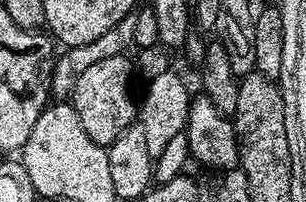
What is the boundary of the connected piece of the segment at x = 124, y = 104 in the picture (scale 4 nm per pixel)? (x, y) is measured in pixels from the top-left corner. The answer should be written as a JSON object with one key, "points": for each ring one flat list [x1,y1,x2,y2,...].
{"points":[[119,54,90,65,78,77,77,84,69,95,69,102,80,117,81,126,97,145,104,148,137,122,137,96,135,100,135,94,131,91,133,62,128,58]]}

